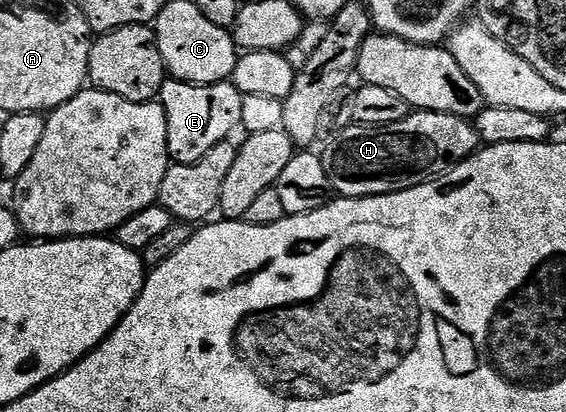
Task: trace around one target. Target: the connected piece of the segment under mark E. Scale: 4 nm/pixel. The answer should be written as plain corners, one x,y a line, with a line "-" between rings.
165,79
164,85
160,87
160,95
158,103
164,108
166,114
166,130
168,131
168,154
175,163
189,164
190,162
198,162
198,158
202,158
202,154
206,154
206,150
211,150
213,146
218,146
218,142
229,139
233,134
232,131
237,131
240,128
240,119
242,118
242,102
244,96
236,89
236,85
231,82
222,84
183,84
181,80

